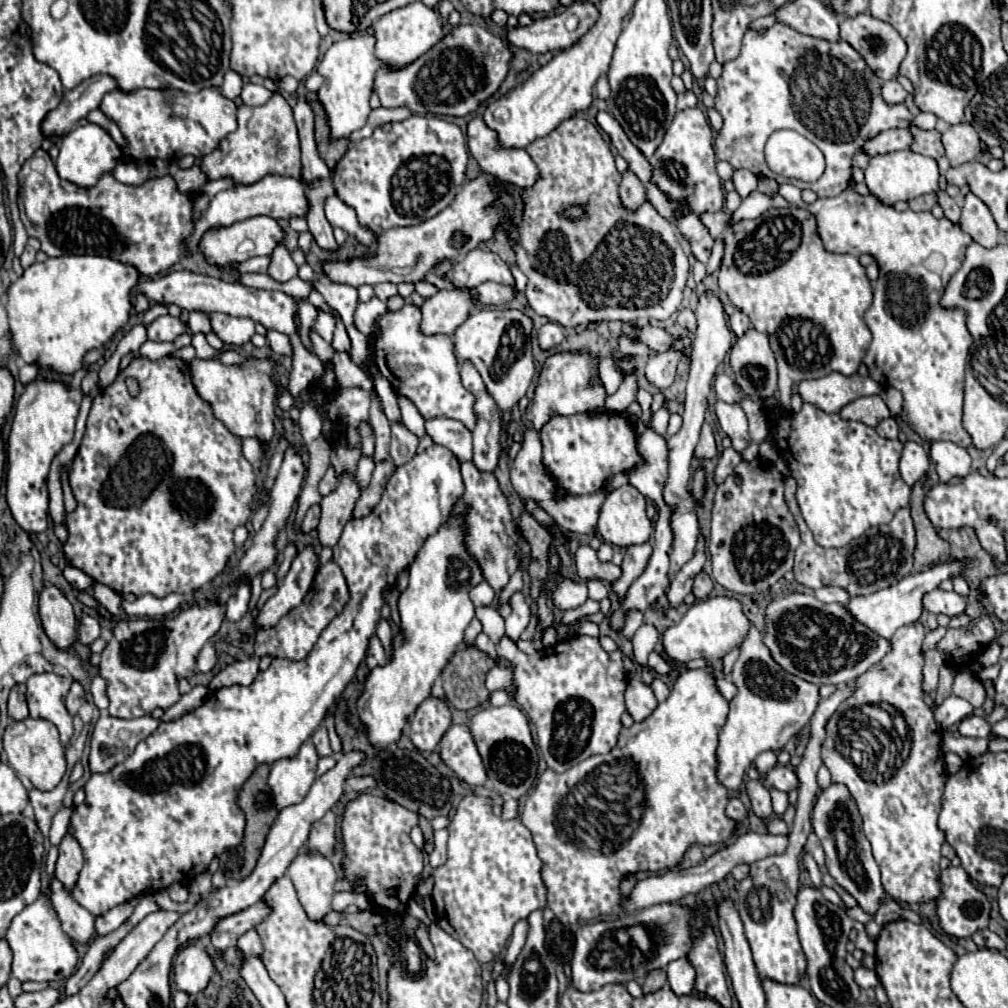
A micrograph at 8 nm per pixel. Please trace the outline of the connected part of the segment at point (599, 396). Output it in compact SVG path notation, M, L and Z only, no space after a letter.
M586 351L552 353L538 375L534 399L530 403L530 421L534 429L540 431L552 415L574 415L594 411L596 407L604 407L604 401L606 389L598 377L598 359L594 355Z

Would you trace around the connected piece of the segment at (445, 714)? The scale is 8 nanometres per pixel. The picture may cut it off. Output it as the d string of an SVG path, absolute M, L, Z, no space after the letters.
M428 697L420 703L416 713L412 715L408 735L416 749L432 753L450 725L452 725L450 707L438 697Z

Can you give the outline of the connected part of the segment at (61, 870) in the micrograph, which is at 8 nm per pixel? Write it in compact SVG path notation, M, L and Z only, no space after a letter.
M70 831L64 835L58 849L60 849L60 855L56 861L56 875L66 889L72 889L82 869L82 849L78 847L78 841L70 835Z

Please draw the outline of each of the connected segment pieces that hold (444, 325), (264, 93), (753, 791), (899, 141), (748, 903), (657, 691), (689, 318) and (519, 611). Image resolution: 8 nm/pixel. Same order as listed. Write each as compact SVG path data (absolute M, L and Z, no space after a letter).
M440 289L434 297L424 301L422 309L422 333L448 333L452 335L470 315L478 301L478 295L470 295L470 289Z
M246 83L244 89L242 89L242 101L244 105L250 105L250 107L256 107L256 105L264 105L270 97L272 97L272 91L268 91L264 85L254 85L254 83Z
M748 779L748 781L746 781L746 793L748 793L748 797L750 797L752 811L754 811L758 817L768 819L768 817L772 815L772 799L770 799L768 789L766 789L760 781Z
M890 129L890 131L882 131L880 135L876 135L874 139L870 139L864 145L864 151L868 155L882 155L882 153L890 153L890 151L898 151L898 149L908 149L912 143L912 135L910 129Z
M842 687L836 693L832 693L828 699L820 701L812 721L810 721L810 743L804 751L802 763L796 767L798 779L800 779L800 787L798 787L798 803L796 803L796 819L794 819L794 827L792 835L790 835L790 845L782 855L772 855L766 857L762 861L756 861L752 865L752 873L740 881L738 885L738 899L736 899L736 907L740 911L742 923L744 923L744 931L746 931L746 939L750 943L752 955L754 955L754 965L758 971L758 977L764 979L772 979L776 983L784 983L784 985L798 985L802 975L806 973L806 955L802 955L802 947L798 943L798 933L796 933L796 923L794 923L794 903L796 903L796 895L798 895L798 887L800 887L800 869L798 869L798 859L800 853L804 849L804 843L808 839L808 835L812 833L812 825L810 825L810 811L818 793L818 783L816 783L816 771L822 765L820 759L820 745L824 741L824 727L826 721L832 717L832 713L838 709L838 705L852 695L852 687Z
M654 678L651 688L659 703L667 699L670 694L670 690L667 685L658 678Z
M682 309L678 313L678 323L688 331L688 333L694 333L696 331L696 315L690 311L690 309Z
M514 593L512 599L510 599L510 605L512 605L512 615L506 619L506 635L512 639L512 641L518 641L520 633L528 627L528 621L530 621L530 607L524 599L522 593Z

